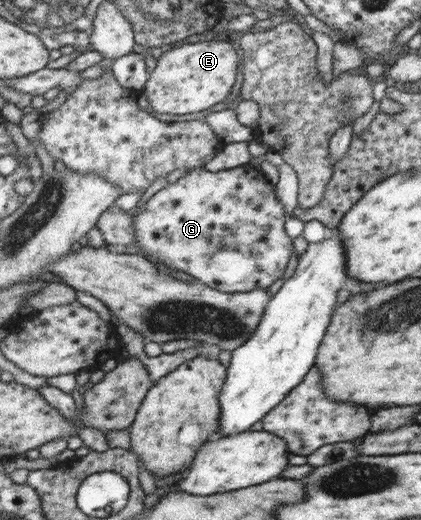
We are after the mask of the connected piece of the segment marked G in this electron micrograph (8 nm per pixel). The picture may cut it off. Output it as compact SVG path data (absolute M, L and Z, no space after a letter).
M252 164L239 166L222 172L209 172L203 166L189 171L177 182L167 185L154 194L134 217L136 245L155 266L168 268L191 275L215 290L228 293L249 292L267 288L271 282L281 278L289 256L291 240L283 232L283 204L273 194L273 186Z

